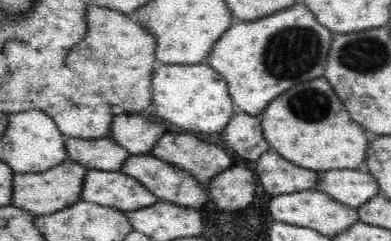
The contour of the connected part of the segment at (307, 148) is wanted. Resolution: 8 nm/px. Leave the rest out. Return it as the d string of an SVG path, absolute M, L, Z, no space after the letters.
M318 77L291 86L266 105L262 116L263 137L273 152L304 169L363 169L372 135L352 121L326 78Z

